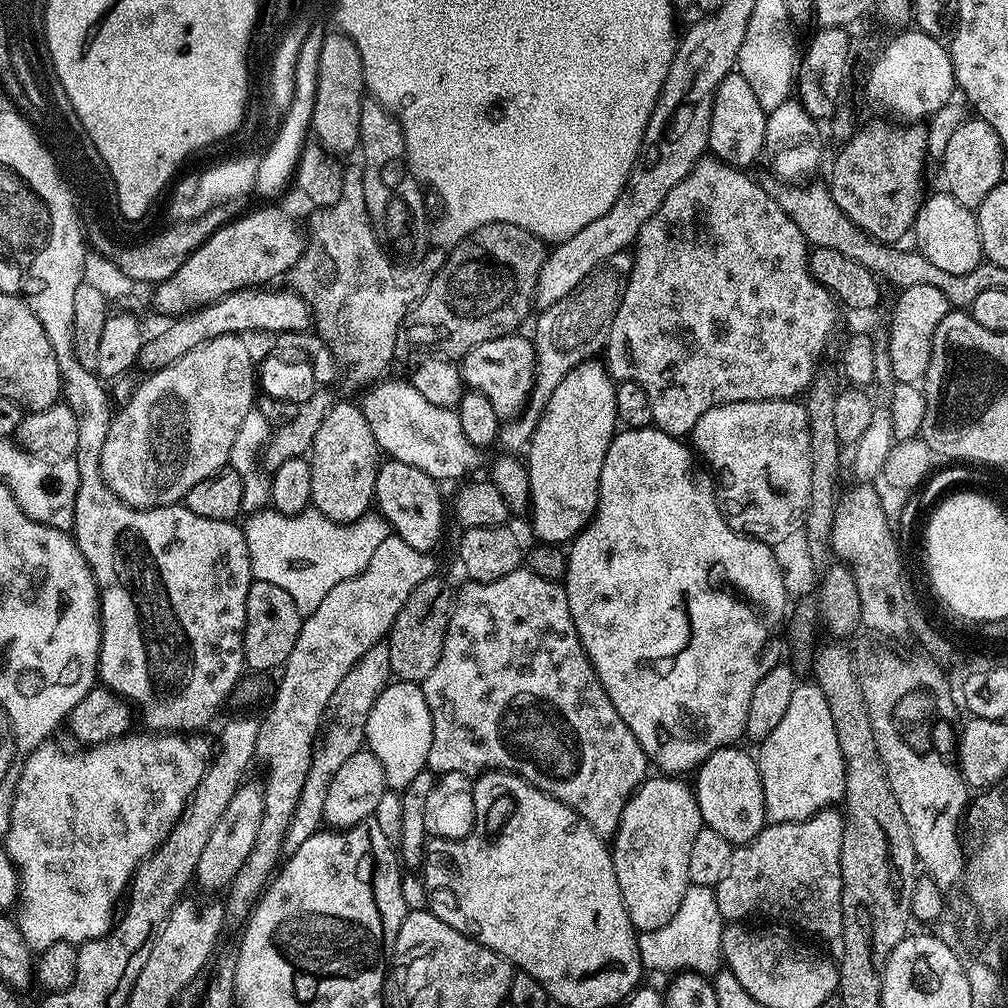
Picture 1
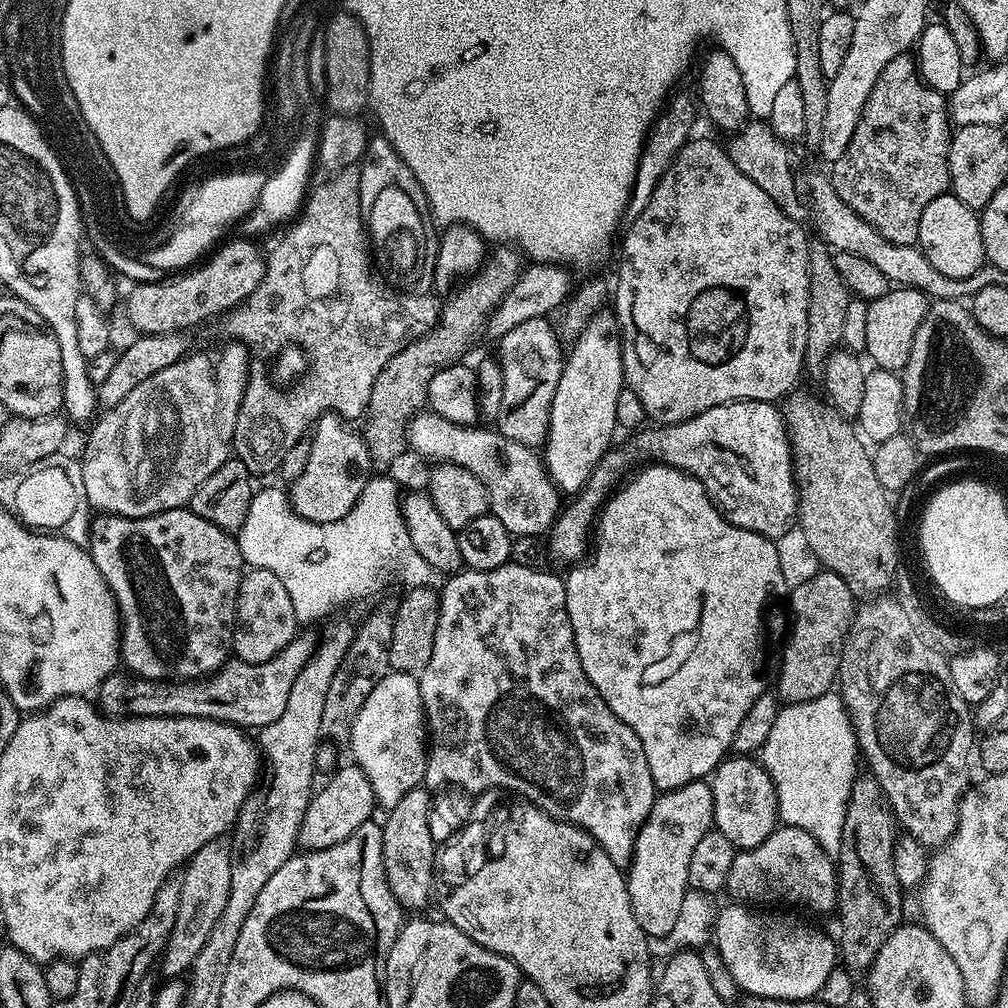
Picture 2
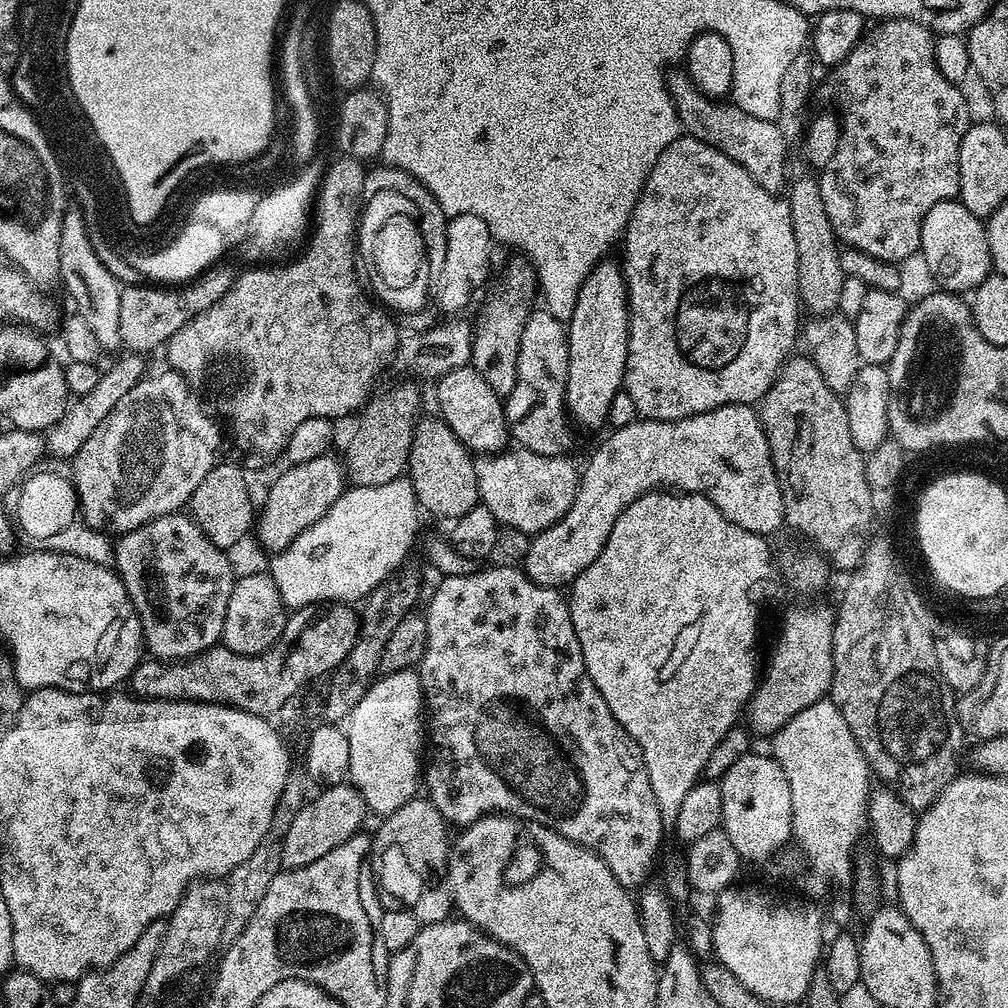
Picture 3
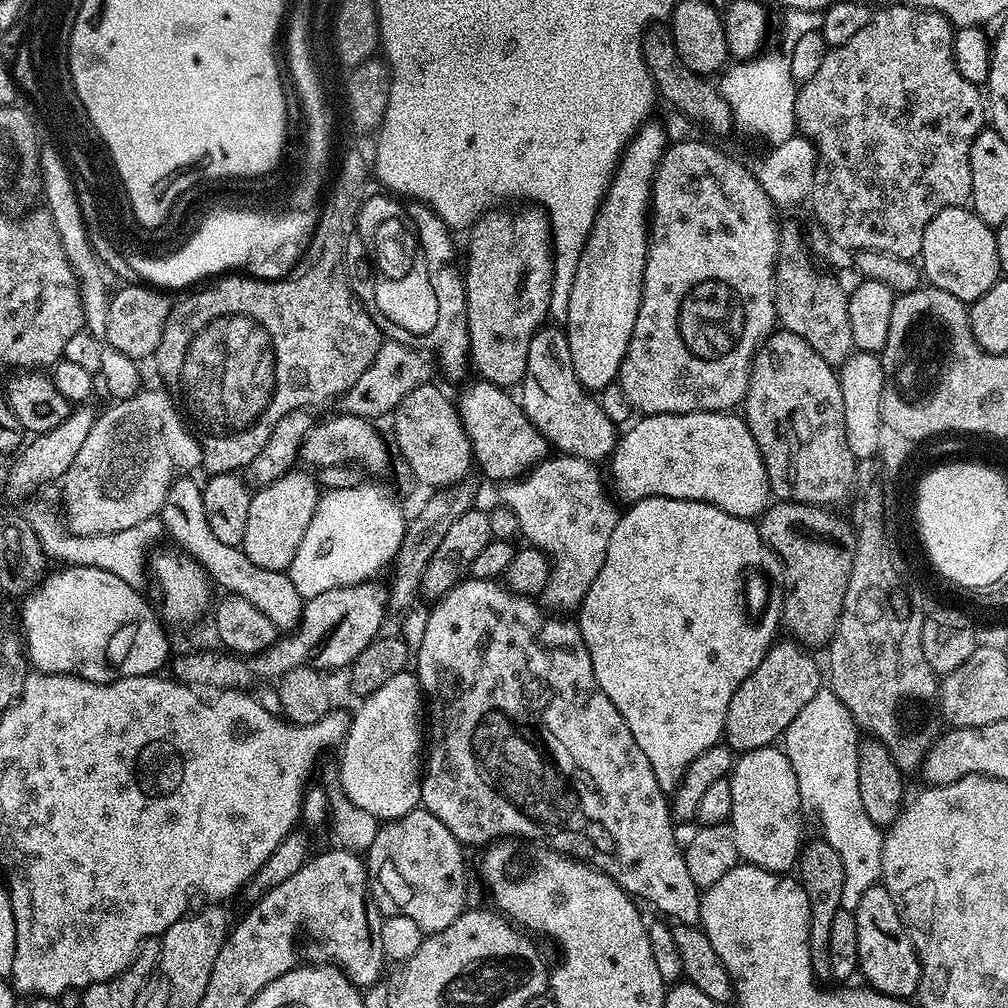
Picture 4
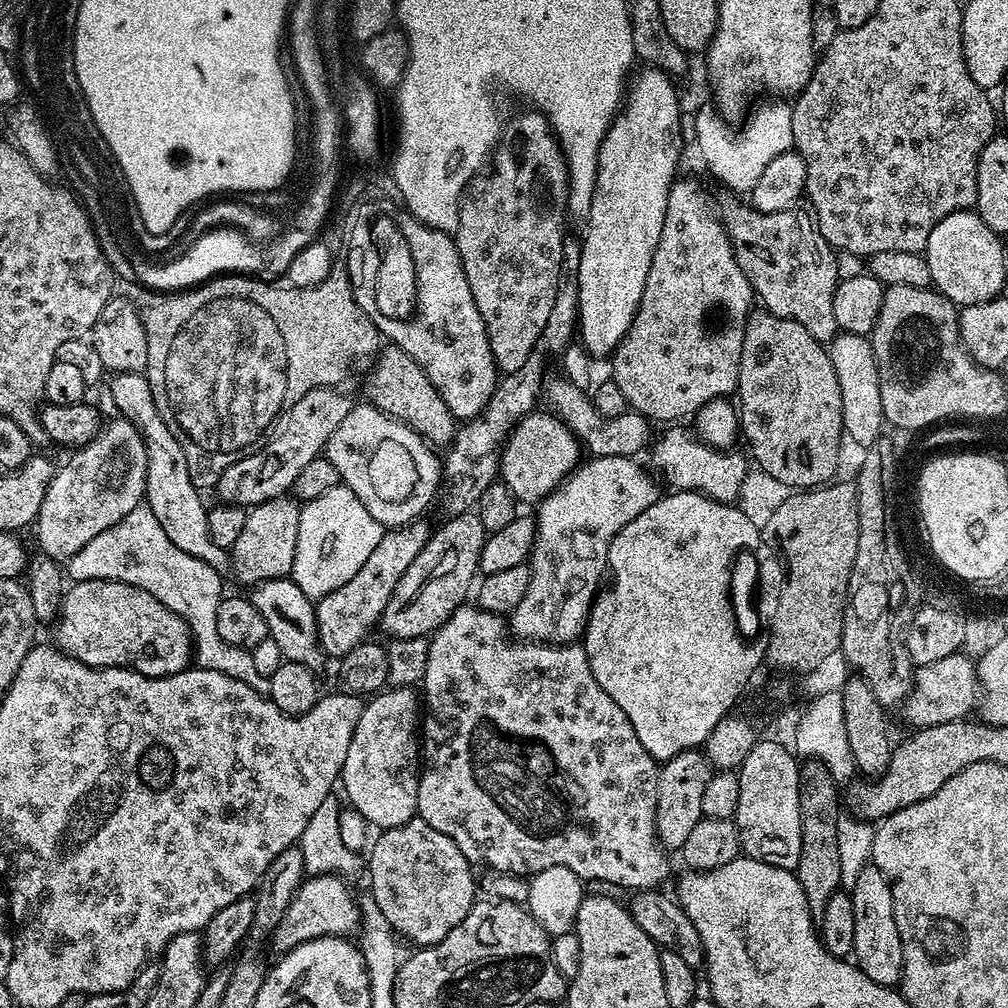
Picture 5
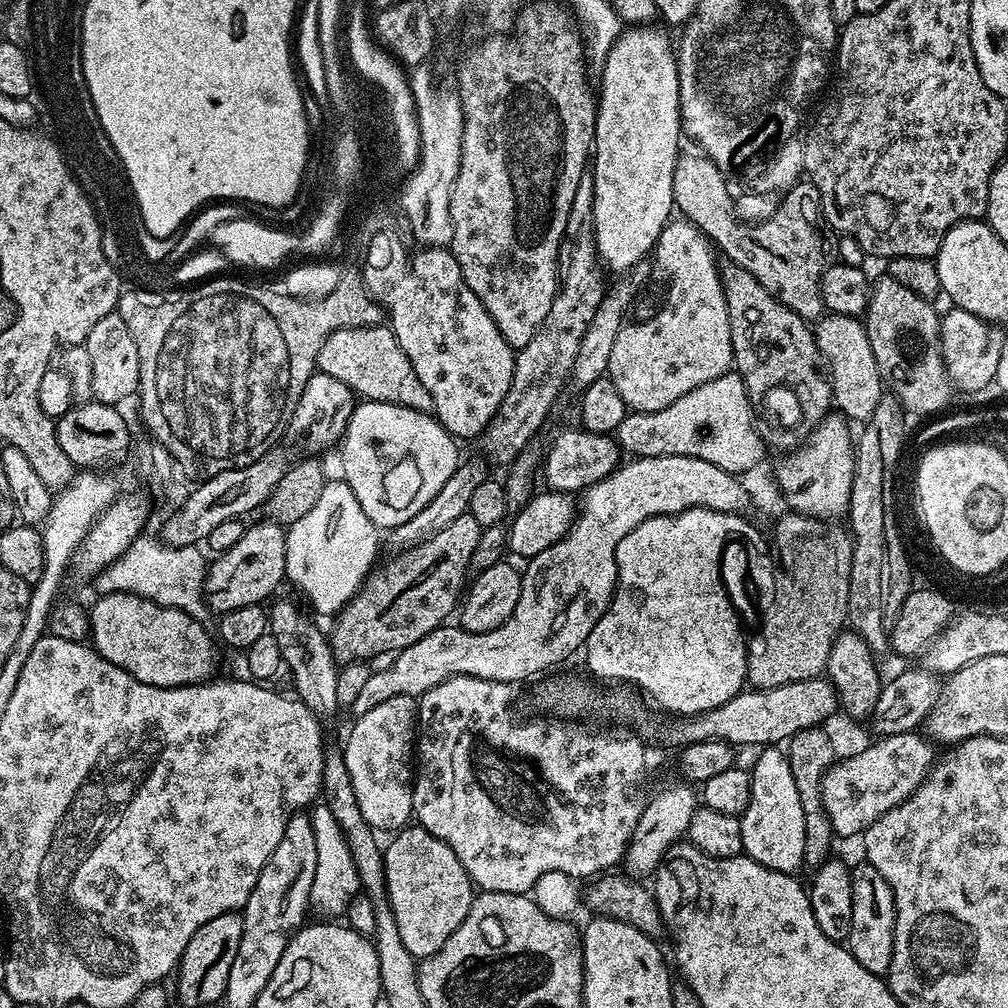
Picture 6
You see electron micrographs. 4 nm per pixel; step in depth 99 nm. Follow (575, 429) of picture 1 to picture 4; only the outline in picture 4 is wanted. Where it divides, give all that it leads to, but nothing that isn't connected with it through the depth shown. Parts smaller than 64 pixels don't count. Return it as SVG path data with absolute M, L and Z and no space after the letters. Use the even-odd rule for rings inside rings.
M654 124L645 125L625 149L616 168L612 184L600 204L594 226L588 235L582 258L578 258L578 270L574 270L574 286L570 286L570 306L566 331L570 346L570 362L578 382L589 392L596 394L619 377L620 367L626 358L630 338L634 334L634 322L638 318L638 306L642 302L644 267L648 257L648 233L650 231L650 205L652 202L652 182L656 169L670 145L667 127Z

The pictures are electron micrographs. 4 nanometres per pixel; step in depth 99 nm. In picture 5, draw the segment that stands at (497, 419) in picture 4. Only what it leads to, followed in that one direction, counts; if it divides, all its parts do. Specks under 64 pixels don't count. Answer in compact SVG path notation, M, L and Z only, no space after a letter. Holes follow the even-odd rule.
M533 410L512 427L500 449L499 479L521 505L539 505L581 463L582 445L572 431L551 411Z

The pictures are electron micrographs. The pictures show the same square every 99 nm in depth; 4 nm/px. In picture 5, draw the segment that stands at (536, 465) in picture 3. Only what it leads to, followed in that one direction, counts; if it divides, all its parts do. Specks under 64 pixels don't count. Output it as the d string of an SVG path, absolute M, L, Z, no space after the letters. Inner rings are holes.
M592 456L585 459L583 463L574 469L571 476L567 476L545 500L540 501L534 512L536 538L532 544L530 555L530 567L532 570L530 586L526 586L526 594L522 597L522 602L518 602L518 606L513 608L510 613L510 632L513 637L529 642L543 642L546 644L571 644L583 637L584 627L588 625L588 614L592 611L592 602L596 599L598 589L601 587L600 579L603 576L605 579L608 572L608 555L610 554L610 546L614 542L614 538L620 533L622 526L634 522L634 518L638 518L638 514L642 514L642 510L650 510L650 506L654 506L654 502L659 500L662 495L662 488L658 483L657 477L645 465L644 469L642 465L636 463L640 462L637 462L631 456Z

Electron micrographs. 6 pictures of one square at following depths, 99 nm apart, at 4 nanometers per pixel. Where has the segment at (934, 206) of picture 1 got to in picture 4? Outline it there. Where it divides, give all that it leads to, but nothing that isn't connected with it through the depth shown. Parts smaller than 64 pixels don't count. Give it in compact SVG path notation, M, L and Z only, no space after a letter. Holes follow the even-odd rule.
M967 207L947 208L932 219L930 226L926 226L918 260L922 265L923 279L931 287L946 290L946 294L954 294L954 298L965 302L982 298L982 294L986 294L986 290L990 290L990 286L994 286L996 281L1001 279L996 233L989 224L982 222L982 218L978 218L976 213Z

